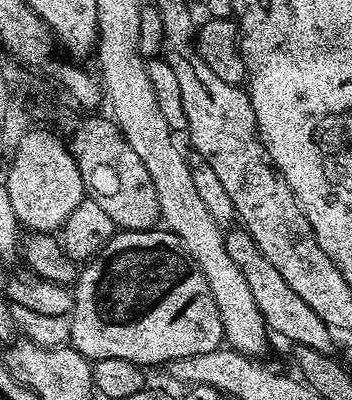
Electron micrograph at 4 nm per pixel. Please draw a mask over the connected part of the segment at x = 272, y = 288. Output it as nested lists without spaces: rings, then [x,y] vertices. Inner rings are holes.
[[[244,229],[237,230],[226,231],[228,257],[232,257],[236,269],[240,269],[240,273],[244,273],[244,281],[248,281],[248,290],[252,293],[252,301],[256,301],[256,309],[260,309],[267,328],[273,334],[275,331],[280,338],[287,339],[290,345],[307,347],[325,353],[333,352],[333,337],[335,338],[335,336],[332,334],[332,328],[324,321],[320,321],[320,317],[316,317],[316,313],[312,313],[312,309],[308,309],[308,305],[304,305],[304,301],[300,301],[297,293],[292,293],[288,281],[284,281],[284,277],[280,277],[280,273],[274,268],[272,261],[268,261],[268,257],[264,257],[264,253],[260,253],[254,238]]]

